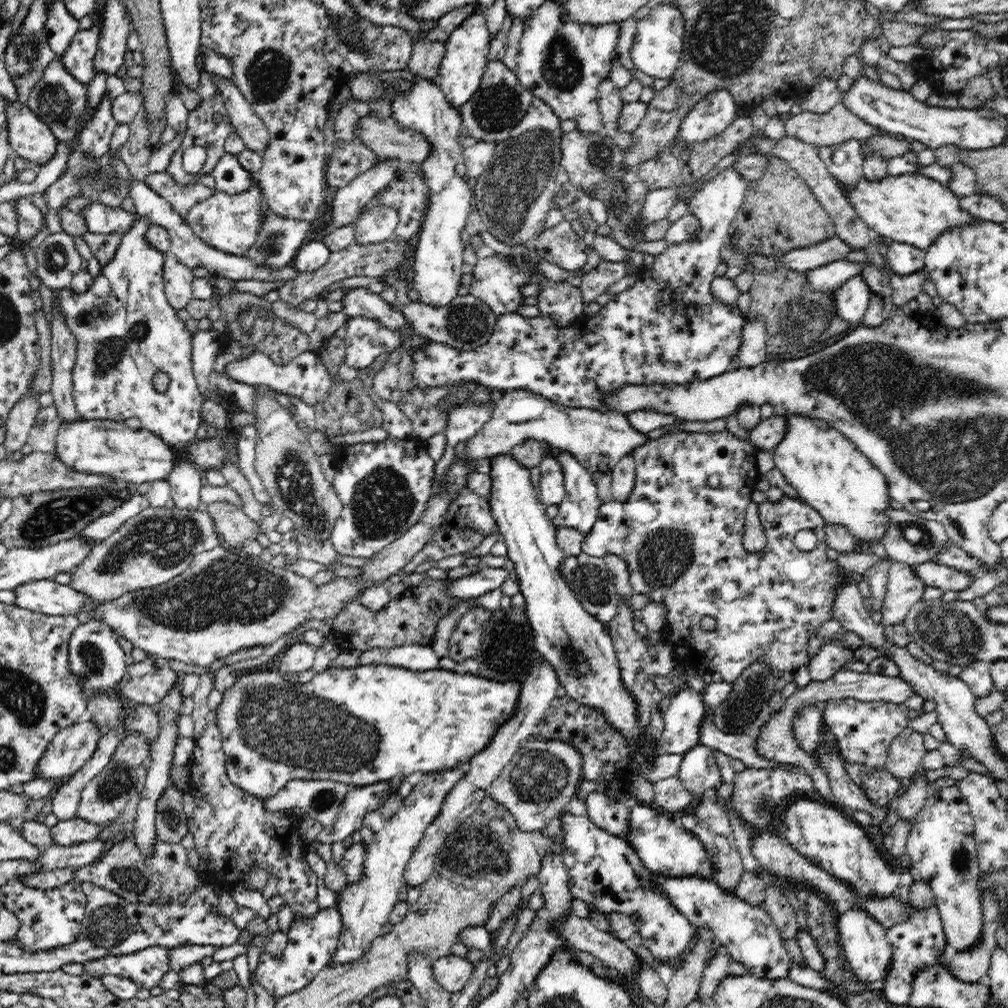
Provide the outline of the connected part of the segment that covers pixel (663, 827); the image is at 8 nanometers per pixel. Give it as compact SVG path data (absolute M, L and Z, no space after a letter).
M636 804L628 810L628 834L623 837L636 851L644 867L654 874L666 877L696 876L710 879L713 867L706 855L702 842L691 831L687 831L674 820L669 819L653 805Z

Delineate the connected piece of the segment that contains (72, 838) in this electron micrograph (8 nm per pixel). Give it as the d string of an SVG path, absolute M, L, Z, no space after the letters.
M74 817L72 820L58 821L50 829L50 839L52 845L70 846L82 842L94 840L94 836L102 830L100 825L84 821L80 817Z

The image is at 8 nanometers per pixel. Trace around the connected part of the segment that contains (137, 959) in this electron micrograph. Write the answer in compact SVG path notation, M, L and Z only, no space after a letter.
M150 946L132 954L106 956L98 960L83 962L86 975L101 979L106 975L116 975L128 978L138 988L146 988L153 993L160 991L160 981L164 974L171 970L169 949L160 946Z

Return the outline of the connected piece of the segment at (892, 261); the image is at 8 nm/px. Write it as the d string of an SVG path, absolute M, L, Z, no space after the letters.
M893 241L888 245L885 258L890 270L897 275L906 275L925 268L925 251L910 244Z

